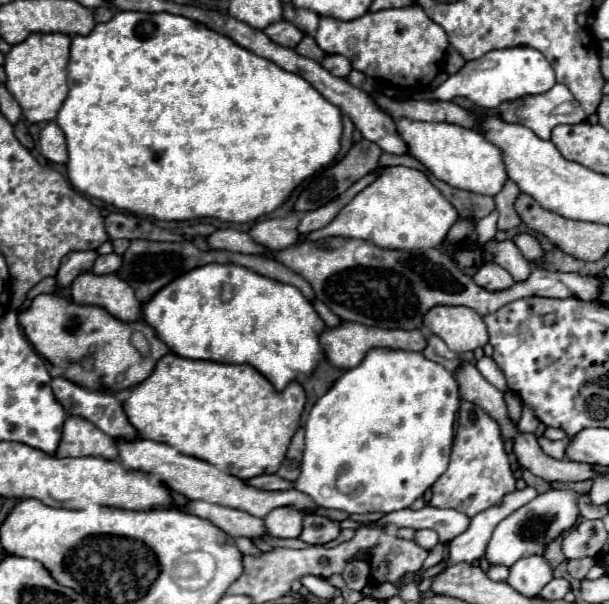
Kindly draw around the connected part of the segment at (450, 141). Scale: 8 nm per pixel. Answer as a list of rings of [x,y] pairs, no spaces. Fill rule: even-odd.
[[[410,118],[396,120],[396,128],[400,138],[408,146],[408,154],[420,160],[432,176],[454,188],[496,196],[508,180],[500,150],[490,144],[478,130],[470,130],[450,122],[416,122]]]

